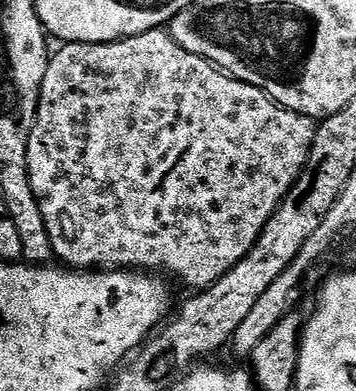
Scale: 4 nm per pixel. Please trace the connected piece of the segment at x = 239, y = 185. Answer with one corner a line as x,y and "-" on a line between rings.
159,28
106,44
62,43
60,47
49,58
27,150
31,186
47,226
54,257
62,265
78,270
144,270
150,274
174,276
193,288
189,290
211,287
248,254
251,246
255,246
263,226
267,226
271,214
275,214
283,198
293,189
294,182
301,177
317,133
314,121
277,104
263,90
222,72
199,54
183,50
172,34

